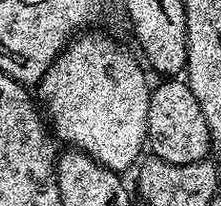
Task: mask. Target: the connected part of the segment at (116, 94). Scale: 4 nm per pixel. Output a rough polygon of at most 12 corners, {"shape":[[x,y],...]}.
{"shape":[[83,31],[37,86],[64,146],[124,171],[147,145],[152,86]]}

